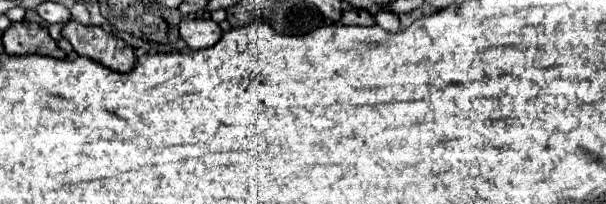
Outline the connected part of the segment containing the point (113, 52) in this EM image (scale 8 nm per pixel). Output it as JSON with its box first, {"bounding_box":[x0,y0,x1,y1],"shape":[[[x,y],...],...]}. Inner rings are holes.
{"bounding_box":[62,20,134,72],"shape":[[[70,20],[62,28],[62,36],[80,56],[96,60],[114,72],[130,72],[134,68],[134,48],[100,26],[84,26]]]}

